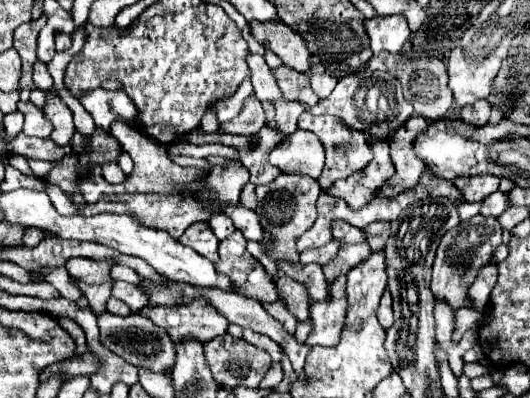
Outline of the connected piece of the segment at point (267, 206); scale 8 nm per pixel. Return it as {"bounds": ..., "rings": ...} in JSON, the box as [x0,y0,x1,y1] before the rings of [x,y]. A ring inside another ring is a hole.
{"bounds":[246,174,321,280],"rings":[[[281,174],[271,184],[257,186],[259,206],[257,206],[255,212],[259,216],[261,226],[277,238],[277,244],[273,248],[273,258],[266,258],[270,249],[263,250],[262,246],[255,241],[248,240],[246,248],[267,268],[267,272],[273,276],[273,280],[279,278],[279,268],[277,268],[275,260],[285,260],[285,262],[291,262],[291,264],[299,262],[299,254],[295,250],[295,238],[313,226],[313,222],[317,218],[315,202],[317,202],[319,194],[321,194],[321,186],[317,184],[317,180],[313,180],[311,176],[303,176],[303,174]],[[261,188],[263,188],[263,192],[259,192]],[[259,194],[265,194],[265,196],[259,196]]]}

